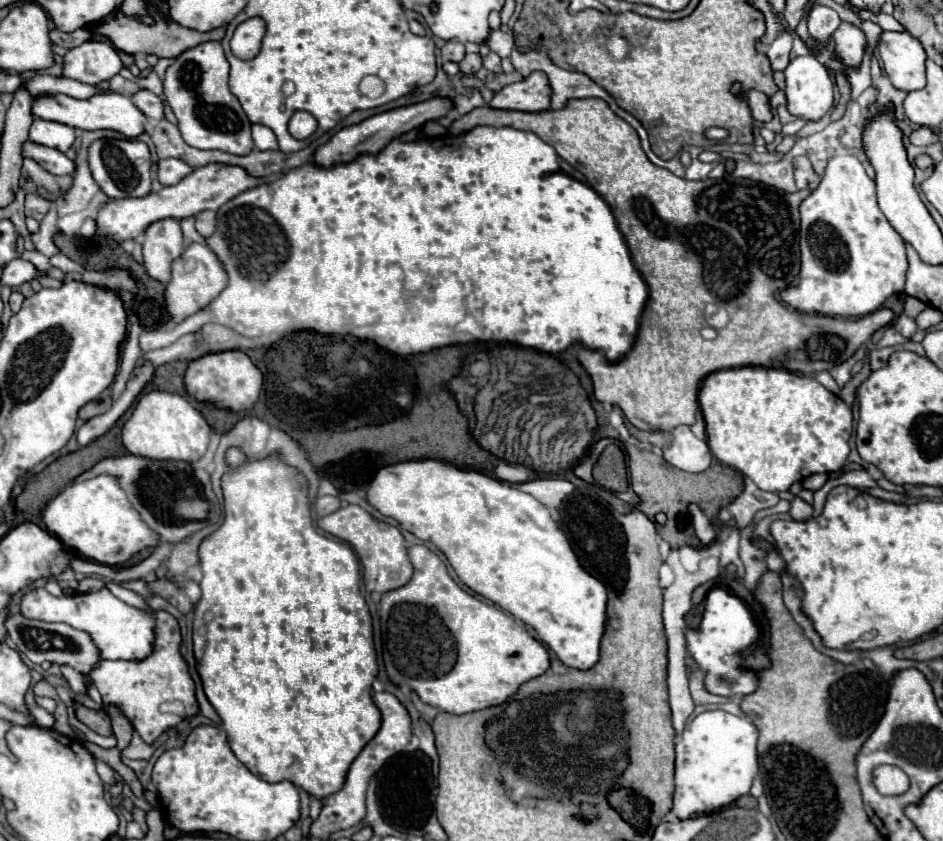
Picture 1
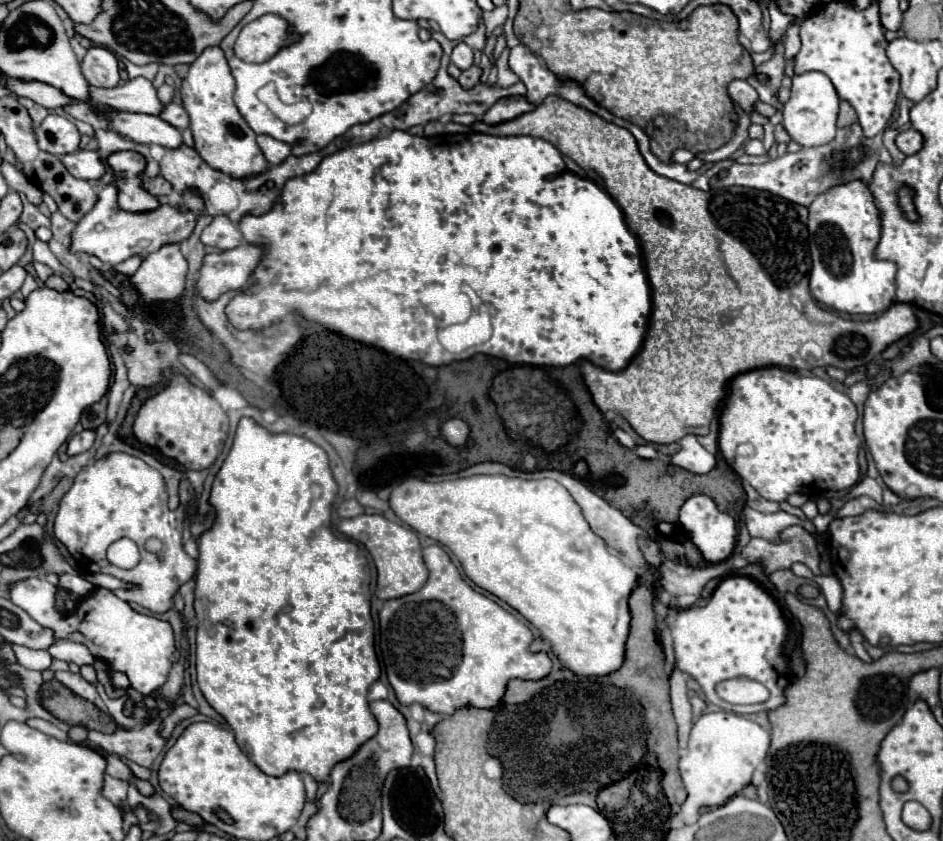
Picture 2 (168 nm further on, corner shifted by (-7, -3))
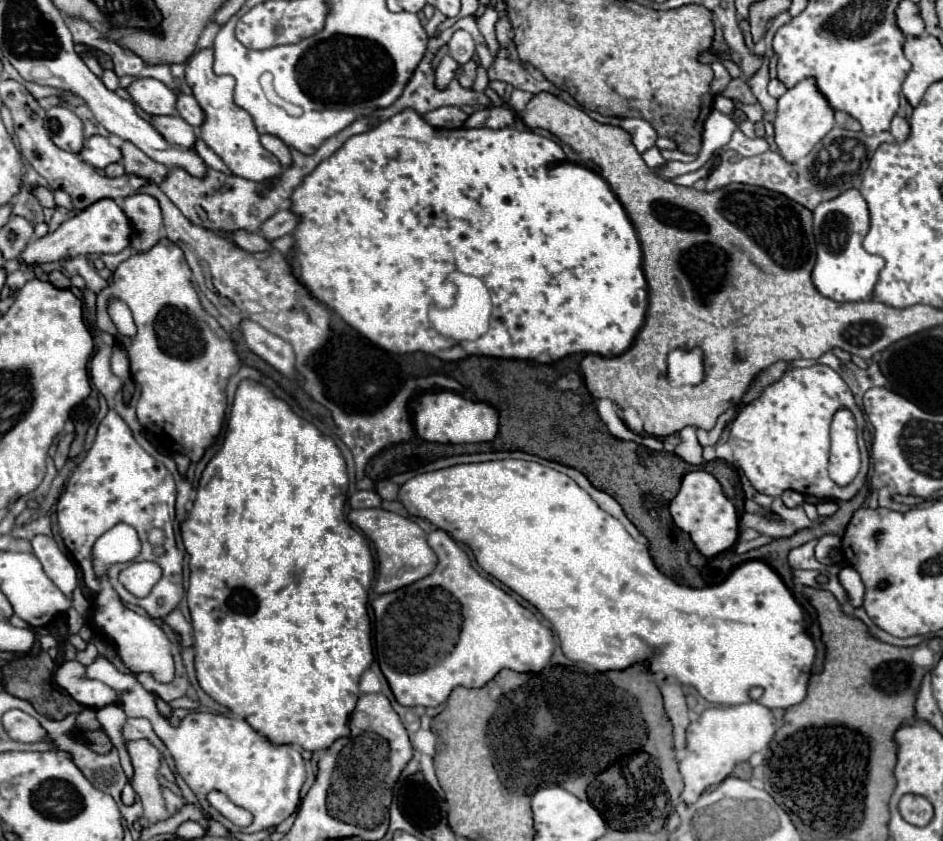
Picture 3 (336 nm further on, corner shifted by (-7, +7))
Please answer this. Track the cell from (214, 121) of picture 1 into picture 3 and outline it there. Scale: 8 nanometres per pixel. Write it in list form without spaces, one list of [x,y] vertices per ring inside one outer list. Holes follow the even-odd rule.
[[[211,48],[199,50],[189,58],[185,76],[187,76],[187,84],[193,90],[195,100],[199,102],[199,106],[205,112],[205,122],[201,124],[201,140],[227,164],[227,168],[235,176],[255,180],[255,182],[267,182],[267,180],[273,180],[275,176],[279,176],[283,166],[271,152],[267,152],[261,146],[259,132],[257,132],[251,116],[245,110],[237,108],[233,102],[235,78],[217,76],[213,72],[213,50]]]

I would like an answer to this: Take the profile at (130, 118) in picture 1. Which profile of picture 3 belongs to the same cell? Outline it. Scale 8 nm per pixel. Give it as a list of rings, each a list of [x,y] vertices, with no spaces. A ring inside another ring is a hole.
[[[151,116],[151,124],[155,126],[155,130],[159,130],[159,134],[175,144],[175,146],[183,146],[183,148],[191,148],[195,144],[195,130],[193,126],[189,126],[181,116]]]

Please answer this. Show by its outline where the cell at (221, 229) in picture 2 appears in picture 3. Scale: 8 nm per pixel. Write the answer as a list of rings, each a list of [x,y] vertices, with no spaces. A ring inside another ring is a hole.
[[[235,230],[233,232],[233,242],[247,252],[261,252],[269,248],[269,242],[257,234],[257,232],[247,232],[247,230]]]

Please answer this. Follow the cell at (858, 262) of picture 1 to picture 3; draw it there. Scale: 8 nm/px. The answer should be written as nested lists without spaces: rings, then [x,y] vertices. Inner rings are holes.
[[[849,188],[839,198],[821,202],[813,210],[813,234],[817,242],[817,262],[813,268],[813,284],[819,294],[835,302],[867,302],[871,290],[879,282],[883,258],[869,254],[863,248],[863,238],[869,230],[869,208],[857,188]]]

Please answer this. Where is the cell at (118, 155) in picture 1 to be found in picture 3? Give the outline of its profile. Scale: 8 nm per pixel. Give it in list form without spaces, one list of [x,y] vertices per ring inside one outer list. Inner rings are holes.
[[[131,194],[123,198],[123,212],[129,216],[135,236],[131,238],[131,246],[139,252],[149,250],[157,240],[163,224],[163,216],[159,210],[159,202],[149,194]]]

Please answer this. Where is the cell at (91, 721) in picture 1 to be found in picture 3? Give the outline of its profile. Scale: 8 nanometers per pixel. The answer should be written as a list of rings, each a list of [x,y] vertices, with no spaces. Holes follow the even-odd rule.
[[[39,652],[39,656],[25,656],[25,660],[13,660],[9,666],[3,668],[3,682],[7,692],[11,692],[17,698],[29,700],[37,712],[41,712],[47,718],[61,720],[69,714],[79,714],[85,706],[75,702],[69,694],[61,692],[55,682],[53,682],[53,672],[55,672],[55,662],[49,658],[47,652]]]

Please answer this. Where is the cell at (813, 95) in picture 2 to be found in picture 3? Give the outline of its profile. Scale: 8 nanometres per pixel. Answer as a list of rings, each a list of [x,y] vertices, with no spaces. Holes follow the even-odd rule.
[[[805,78],[779,98],[779,108],[775,118],[775,142],[787,162],[795,162],[807,156],[813,150],[813,146],[819,144],[833,126],[835,118],[831,104],[827,102],[827,98],[823,98],[823,94],[819,94],[815,78]]]

